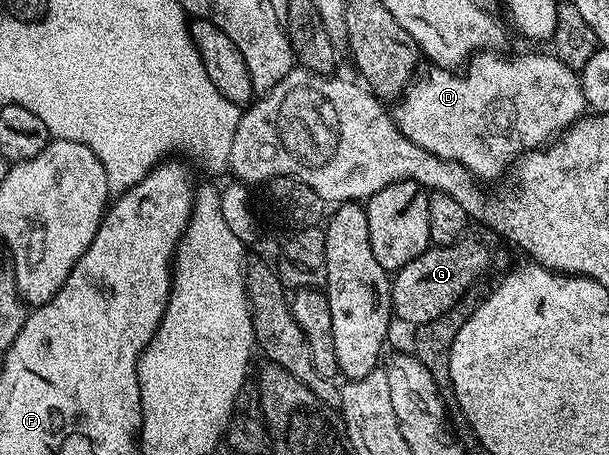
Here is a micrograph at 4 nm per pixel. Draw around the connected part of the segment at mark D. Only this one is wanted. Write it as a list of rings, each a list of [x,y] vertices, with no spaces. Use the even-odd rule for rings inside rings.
[[[482,51],[469,58],[463,71],[430,68],[430,73],[422,72],[392,106],[393,122],[404,137],[423,147],[423,151],[445,161],[459,163],[482,182],[493,181],[503,176],[505,168],[508,165],[510,168],[521,154],[550,144],[569,126],[586,116],[587,106],[578,70],[567,67],[555,55],[546,53],[500,57],[500,52]]]

